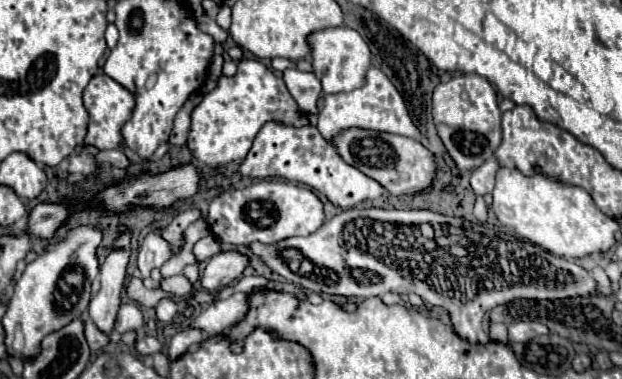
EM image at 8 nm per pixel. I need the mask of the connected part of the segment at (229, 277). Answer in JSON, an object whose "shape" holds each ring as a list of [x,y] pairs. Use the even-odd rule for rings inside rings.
{"shape":[[[221,251],[219,255],[209,259],[201,283],[209,291],[219,291],[229,283],[237,281],[247,267],[249,267],[249,257],[245,253]]]}

